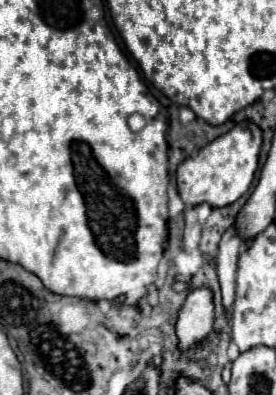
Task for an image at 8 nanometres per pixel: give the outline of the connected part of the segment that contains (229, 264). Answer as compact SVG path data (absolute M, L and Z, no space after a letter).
M230 227L222 235L218 255L216 255L216 271L218 271L218 281L222 289L222 305L226 309L228 319L232 317L232 307L236 299L236 263L238 263L240 247L242 247L242 241L238 241L234 227Z

